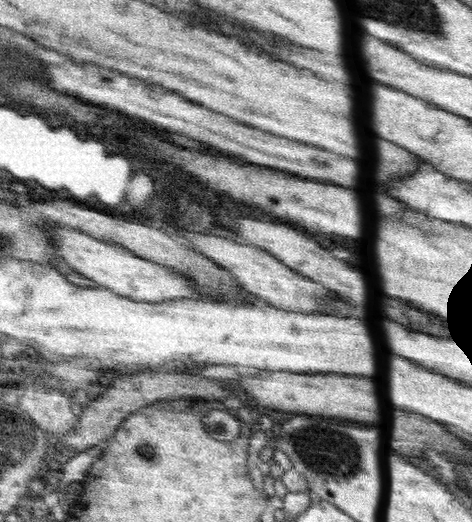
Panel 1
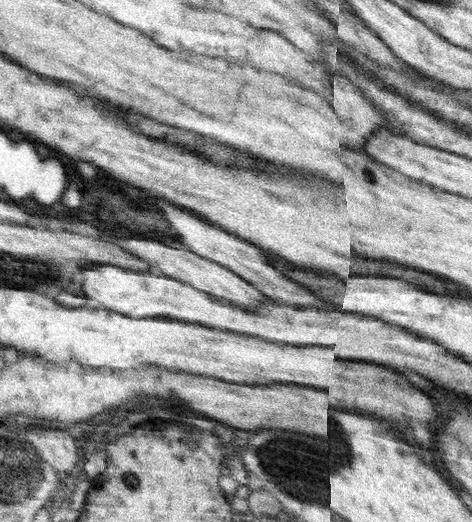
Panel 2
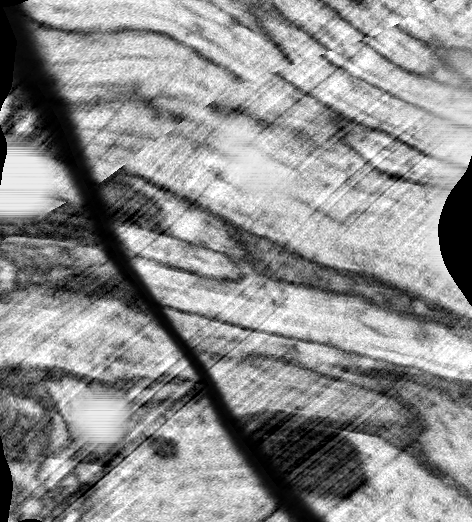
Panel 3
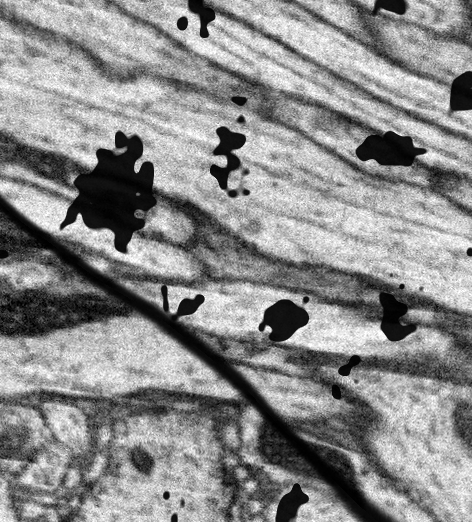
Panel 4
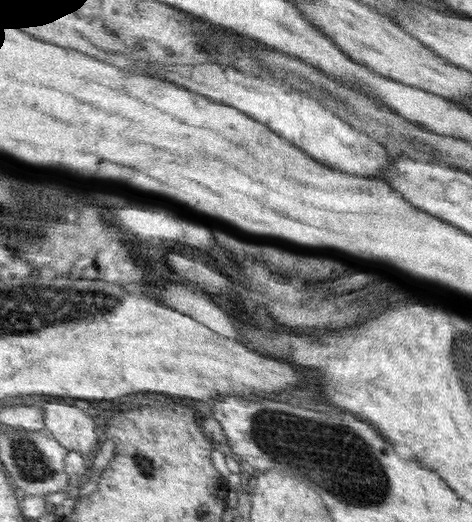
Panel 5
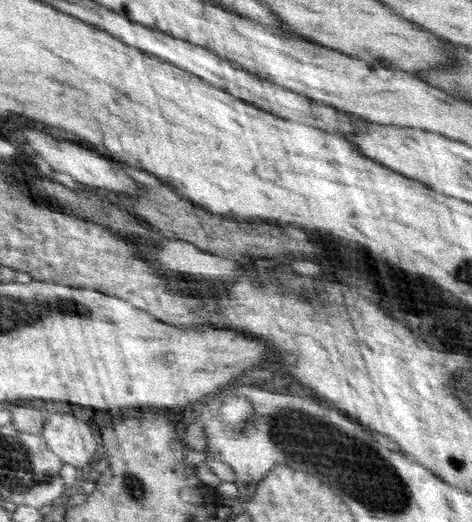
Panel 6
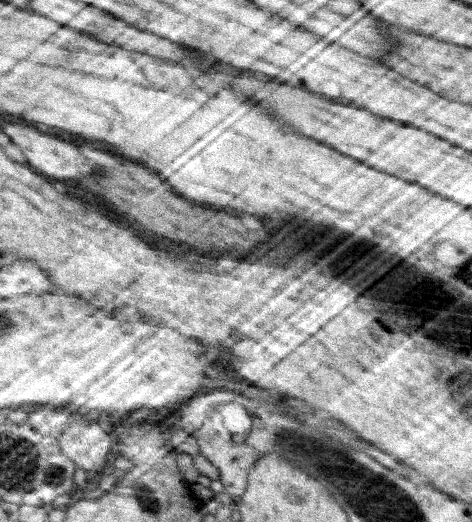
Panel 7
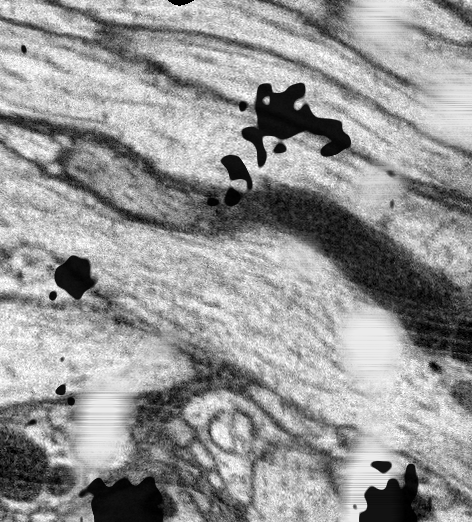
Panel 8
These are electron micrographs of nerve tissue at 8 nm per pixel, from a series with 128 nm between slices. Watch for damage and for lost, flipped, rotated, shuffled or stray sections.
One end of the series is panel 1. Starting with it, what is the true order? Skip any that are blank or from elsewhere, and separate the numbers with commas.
1, 2, 3, 4, 5, 6, 7, 8

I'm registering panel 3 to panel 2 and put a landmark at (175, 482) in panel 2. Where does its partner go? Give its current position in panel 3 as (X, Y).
(221, 442)

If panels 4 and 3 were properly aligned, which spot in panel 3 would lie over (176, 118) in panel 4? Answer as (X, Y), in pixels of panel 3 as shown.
(158, 118)

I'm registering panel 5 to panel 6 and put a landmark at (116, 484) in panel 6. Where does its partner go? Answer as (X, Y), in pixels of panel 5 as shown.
(131, 473)

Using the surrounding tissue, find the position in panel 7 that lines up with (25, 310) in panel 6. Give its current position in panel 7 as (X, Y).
(34, 322)

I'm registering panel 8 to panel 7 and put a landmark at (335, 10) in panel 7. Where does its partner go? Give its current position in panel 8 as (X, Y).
(343, 5)

